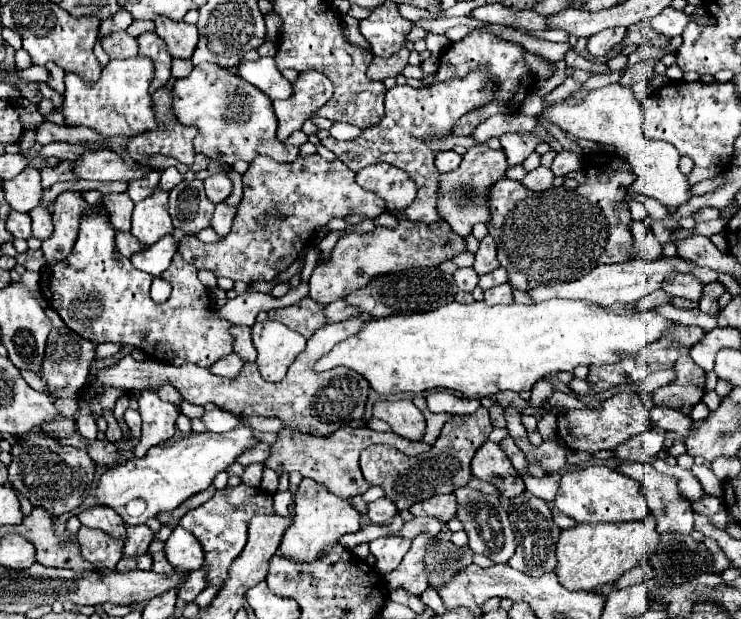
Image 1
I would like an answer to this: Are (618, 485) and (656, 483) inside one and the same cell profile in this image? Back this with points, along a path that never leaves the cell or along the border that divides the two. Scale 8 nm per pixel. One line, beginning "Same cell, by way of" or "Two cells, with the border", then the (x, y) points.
Two cells, with the border (617, 470), (620, 474), (633, 478), (636, 482), (640, 483), (641, 491), (643, 491), (643, 495), (646, 497), (650, 507), (650, 513)

